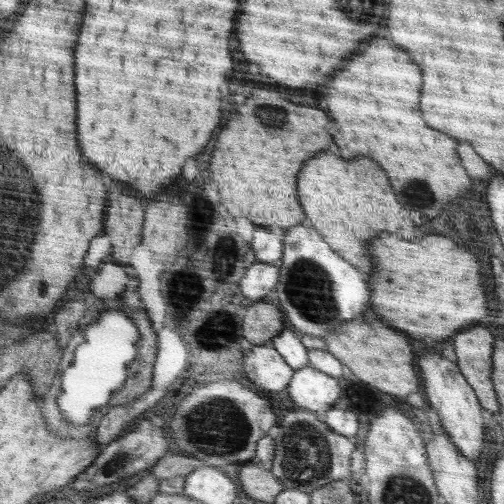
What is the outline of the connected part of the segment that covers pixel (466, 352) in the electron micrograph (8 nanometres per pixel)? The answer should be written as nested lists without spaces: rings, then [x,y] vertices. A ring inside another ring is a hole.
[[[485,327],[460,332],[454,338],[457,365],[464,378],[476,391],[481,404],[490,412],[499,412],[500,402],[490,380],[493,372],[492,342],[494,336]]]

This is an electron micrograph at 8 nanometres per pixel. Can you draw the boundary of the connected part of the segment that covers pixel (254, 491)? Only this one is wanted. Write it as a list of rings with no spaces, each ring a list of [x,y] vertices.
[[[256,461],[254,464],[246,464],[244,468],[240,468],[238,482],[240,487],[244,486],[248,498],[260,502],[273,503],[272,500],[284,490],[284,484],[278,476],[270,468]]]

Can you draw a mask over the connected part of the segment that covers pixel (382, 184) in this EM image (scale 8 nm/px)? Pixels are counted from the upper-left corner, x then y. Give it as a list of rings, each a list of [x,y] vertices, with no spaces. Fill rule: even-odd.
[[[337,146],[332,152],[324,150],[324,154],[316,154],[308,166],[304,166],[304,174],[300,174],[300,202],[304,202],[304,210],[308,210],[308,220],[328,242],[332,242],[332,250],[344,254],[352,266],[370,272],[370,258],[362,248],[364,240],[378,236],[380,232],[392,232],[400,238],[414,238],[414,222],[408,216],[408,210],[396,202],[394,192],[388,184],[388,176],[382,168],[370,158],[354,158],[342,160],[338,158]]]

